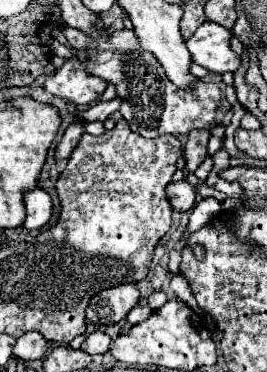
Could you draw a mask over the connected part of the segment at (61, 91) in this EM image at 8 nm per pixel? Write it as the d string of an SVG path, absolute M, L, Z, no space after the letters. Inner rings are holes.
M70 57L54 75L44 83L44 89L56 97L70 99L74 105L92 105L106 91L106 81L86 71L78 57Z

